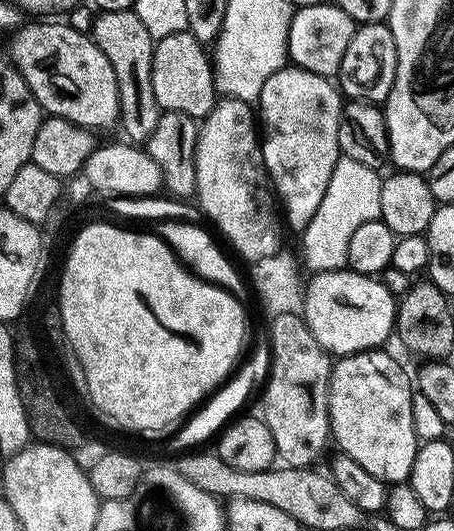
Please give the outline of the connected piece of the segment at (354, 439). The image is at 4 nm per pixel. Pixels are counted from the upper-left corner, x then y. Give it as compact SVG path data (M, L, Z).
M376 348L373 350L361 350L357 354L349 354L340 357L338 361L331 367L331 383L329 384L329 416L331 417L331 438L339 445L338 449L342 453L348 454L353 460L357 460L357 464L361 464L361 468L365 468L365 472L369 472L369 476L377 476L377 480L381 480L384 484L403 484L410 479L413 468L413 460L415 453L419 451L421 445L419 438L415 434L413 428L413 408L411 407L411 395L413 393L413 382L407 379L407 374L403 371L403 366L391 354L386 354L386 349Z

